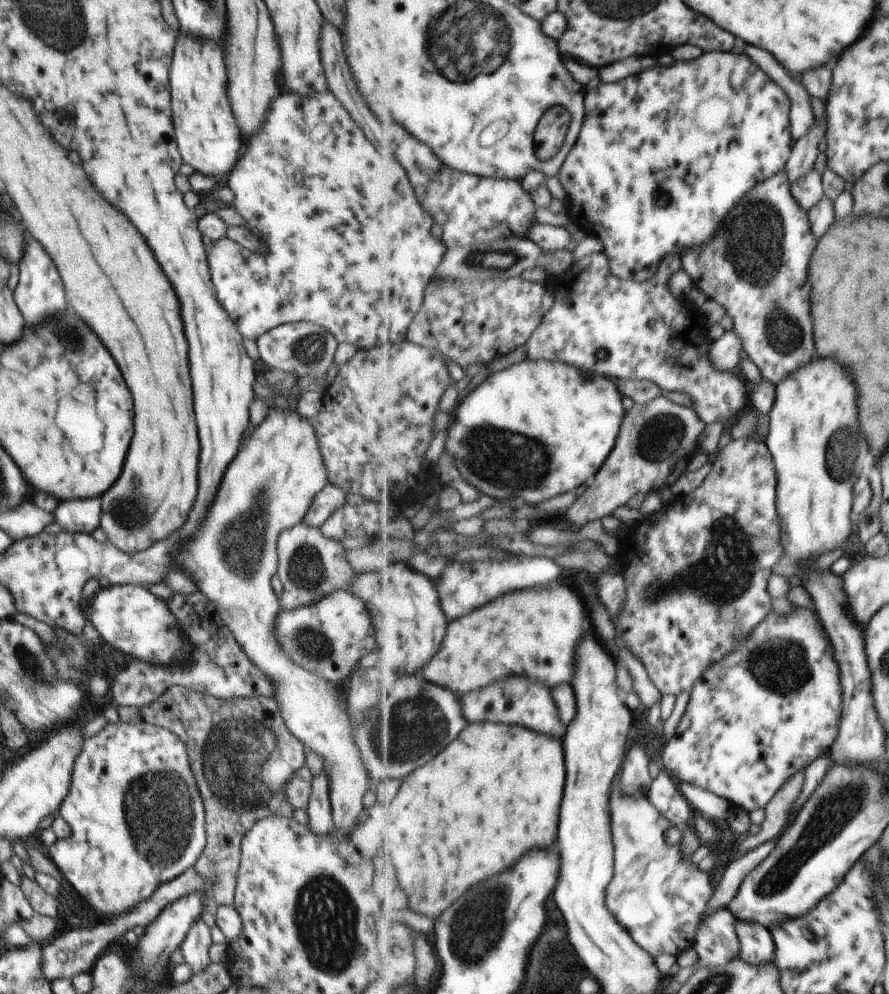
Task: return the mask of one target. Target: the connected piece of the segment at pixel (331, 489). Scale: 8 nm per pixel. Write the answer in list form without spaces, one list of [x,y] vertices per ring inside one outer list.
[[[329,482],[312,498],[301,523],[310,527],[320,527],[331,514],[347,502],[342,488]]]

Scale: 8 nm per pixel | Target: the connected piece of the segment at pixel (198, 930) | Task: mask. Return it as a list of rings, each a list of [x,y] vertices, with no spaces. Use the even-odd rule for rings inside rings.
[[[199,917],[190,924],[180,944],[183,960],[192,968],[192,976],[200,973],[210,961],[208,948],[211,944],[209,927]]]

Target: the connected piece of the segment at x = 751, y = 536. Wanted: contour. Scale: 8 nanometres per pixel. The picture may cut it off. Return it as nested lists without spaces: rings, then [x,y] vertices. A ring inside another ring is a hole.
[[[728,437],[713,457],[713,465],[703,483],[693,492],[675,497],[651,518],[645,519],[643,523],[633,525],[623,532],[620,540],[622,542],[621,552],[618,558],[622,567],[621,574],[626,580],[628,595],[624,606],[618,617],[617,630],[622,632],[625,642],[631,650],[643,661],[648,670],[651,680],[660,690],[661,694],[674,694],[691,691],[694,684],[700,680],[704,672],[716,662],[724,659],[735,650],[738,642],[745,640],[753,629],[771,613],[771,596],[767,590],[767,582],[773,574],[773,568],[783,556],[783,544],[781,544],[781,522],[777,514],[777,473],[773,464],[772,452],[766,442],[755,439],[733,439]]]

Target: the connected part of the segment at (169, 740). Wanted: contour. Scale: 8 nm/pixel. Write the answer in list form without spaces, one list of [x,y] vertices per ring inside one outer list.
[[[140,720],[137,724],[123,724],[120,721],[117,724],[107,722],[107,725],[97,734],[84,740],[81,752],[77,755],[73,765],[67,794],[61,801],[57,814],[69,825],[70,835],[56,839],[51,846],[48,846],[48,857],[61,871],[68,887],[75,890],[77,896],[81,897],[81,900],[87,904],[86,906],[89,906],[87,910],[89,912],[93,910],[93,914],[101,921],[113,919],[117,915],[125,915],[140,902],[148,899],[160,884],[173,880],[187,868],[193,867],[206,843],[204,808],[195,779],[188,767],[188,754],[185,745],[176,736],[173,736],[172,731],[166,726],[150,725],[144,720]]]

